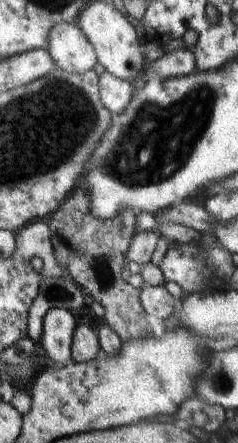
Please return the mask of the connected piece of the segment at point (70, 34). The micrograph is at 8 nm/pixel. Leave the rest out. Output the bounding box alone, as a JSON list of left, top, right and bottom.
[47,24,97,74]

